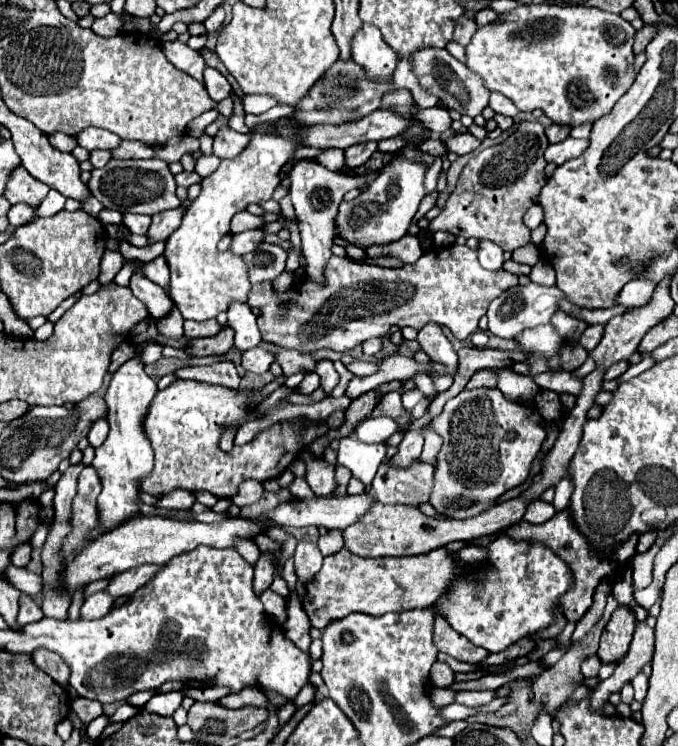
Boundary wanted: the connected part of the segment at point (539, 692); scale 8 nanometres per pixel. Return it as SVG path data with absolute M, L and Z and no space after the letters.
M611 594L611 596L607 598L607 608L605 608L603 618L591 628L591 632L589 632L585 638L581 638L579 642L573 642L573 644L571 644L571 650L569 650L555 666L551 666L551 668L545 670L541 676L537 676L537 680L535 680L535 684L533 684L533 702L539 704L539 706L543 706L543 708L547 710L547 714L551 714L551 718L553 718L555 710L559 710L559 706L563 706L563 704L567 702L567 698L573 694L573 690L581 684L581 680L583 680L581 662L583 662L587 656L593 656L593 654L597 652L601 632L603 632L603 628L607 626L611 614L613 614L617 608L619 608L619 602L617 602L615 596Z

